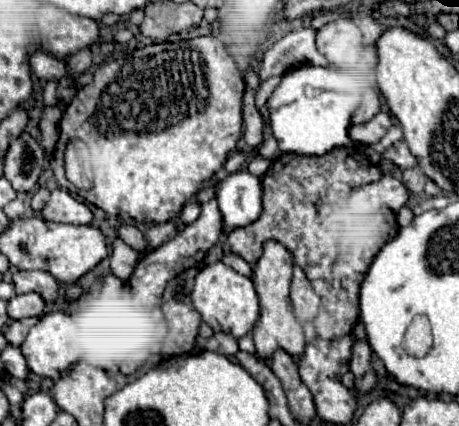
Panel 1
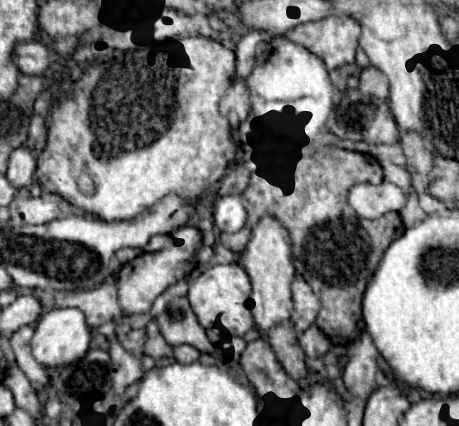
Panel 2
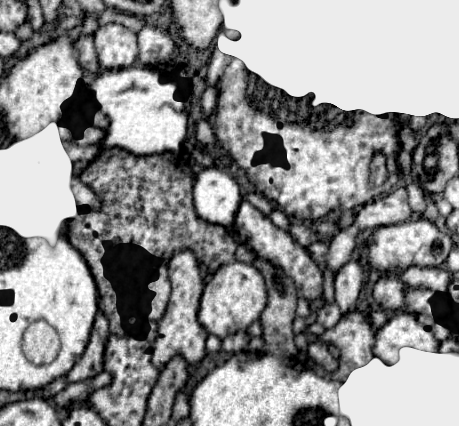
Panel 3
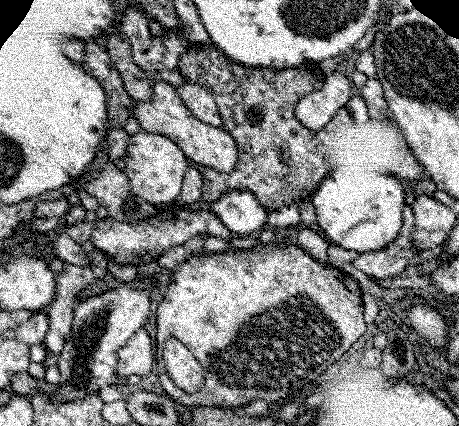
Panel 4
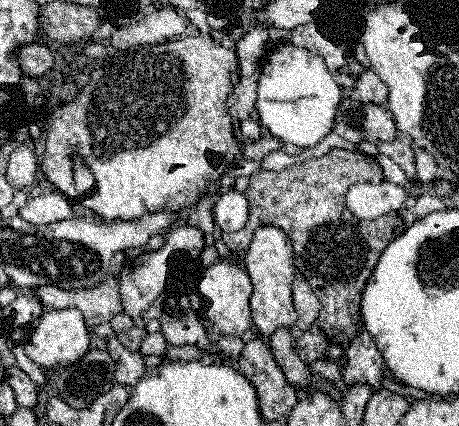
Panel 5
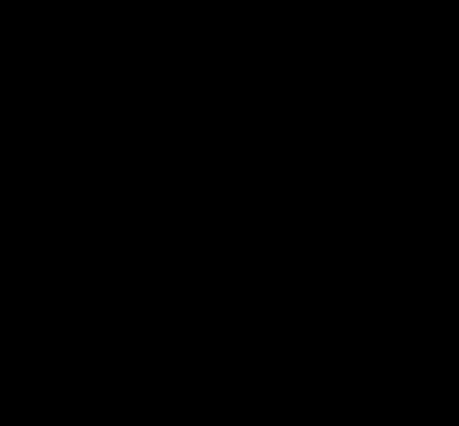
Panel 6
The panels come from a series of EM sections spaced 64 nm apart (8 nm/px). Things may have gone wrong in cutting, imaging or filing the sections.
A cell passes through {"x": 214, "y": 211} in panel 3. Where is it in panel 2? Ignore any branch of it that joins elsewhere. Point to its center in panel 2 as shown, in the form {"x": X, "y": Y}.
{"x": 229, "y": 218}

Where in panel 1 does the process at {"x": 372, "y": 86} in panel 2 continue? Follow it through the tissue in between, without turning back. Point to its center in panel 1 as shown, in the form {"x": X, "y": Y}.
{"x": 370, "y": 105}

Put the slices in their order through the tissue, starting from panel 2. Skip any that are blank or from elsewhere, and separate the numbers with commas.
2, 5, 4, 1, 3

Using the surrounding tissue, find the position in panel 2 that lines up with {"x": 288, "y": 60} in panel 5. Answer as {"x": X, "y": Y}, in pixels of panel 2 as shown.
{"x": 288, "y": 60}

